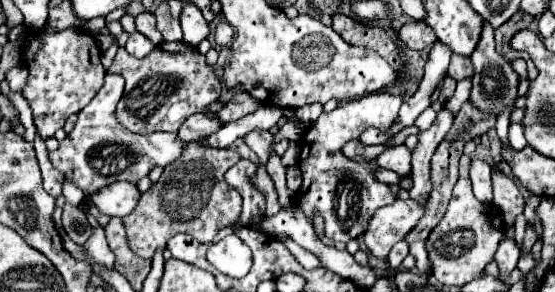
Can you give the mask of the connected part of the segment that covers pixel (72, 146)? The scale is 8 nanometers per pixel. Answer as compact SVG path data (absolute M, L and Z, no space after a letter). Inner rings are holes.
M106 73L102 89L80 111L72 133L68 133L66 139L60 141L60 147L50 153L52 165L64 175L66 181L76 183L86 195L92 195L98 189L116 181L138 183L154 167L166 167L182 153L184 143L178 139L178 135L166 135L166 133L136 135L126 131L114 115L114 109L122 93L124 93L122 75Z

